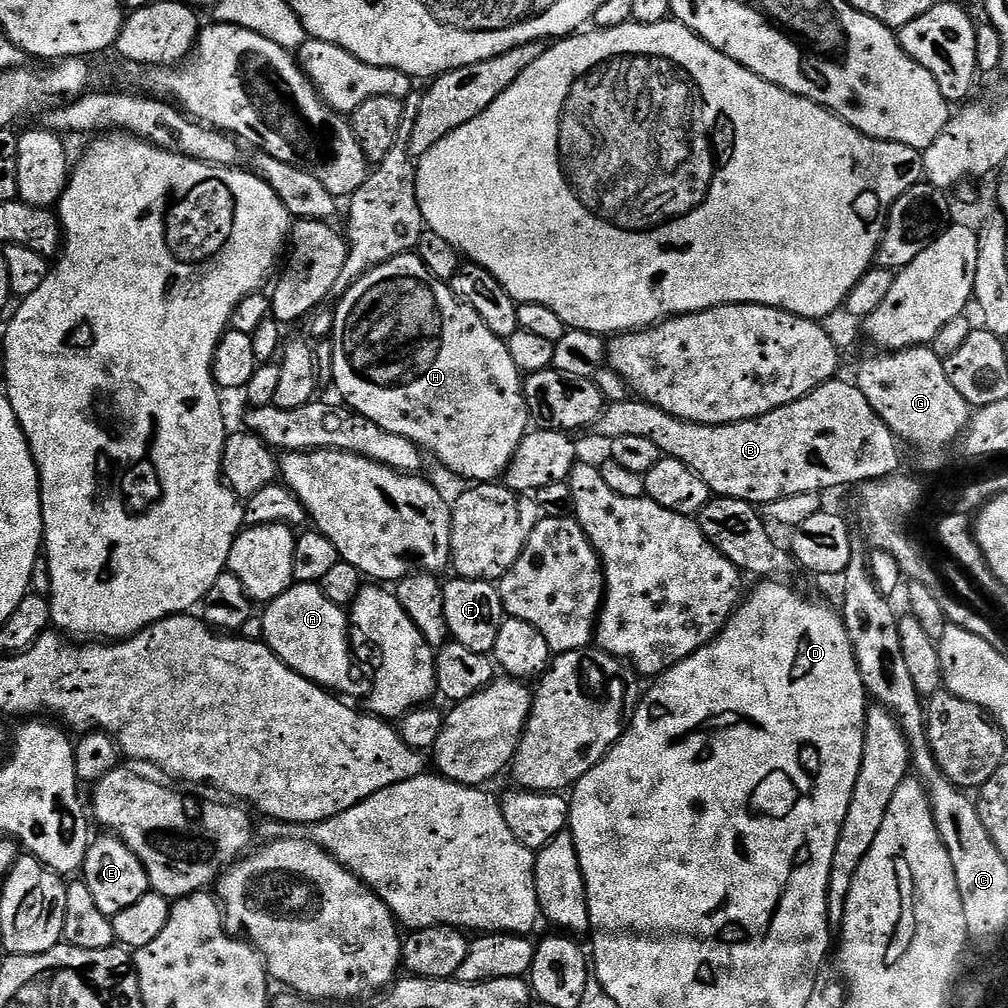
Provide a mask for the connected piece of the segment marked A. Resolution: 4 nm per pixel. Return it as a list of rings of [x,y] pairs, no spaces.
[[[293,583],[292,587],[278,594],[278,598],[267,601],[265,608],[268,609],[262,612],[262,640],[283,664],[333,693],[365,695],[365,685],[356,684],[356,676],[352,673],[354,657],[350,643],[349,613],[341,605],[330,602],[319,583]]]

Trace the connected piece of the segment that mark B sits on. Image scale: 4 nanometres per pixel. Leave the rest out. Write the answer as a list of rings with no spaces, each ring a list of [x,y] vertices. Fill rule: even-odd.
[[[843,378],[828,380],[810,394],[770,414],[737,424],[695,424],[674,418],[666,414],[666,410],[639,398],[631,399],[620,400],[617,404],[609,403],[605,407],[594,421],[597,434],[605,436],[608,442],[623,437],[646,438],[654,442],[664,456],[690,466],[690,470],[694,470],[694,474],[698,474],[698,478],[702,478],[702,482],[706,482],[716,496],[729,496],[748,504],[767,506],[790,495],[823,493],[824,488],[840,488],[843,484],[859,486],[870,480],[883,480],[901,471],[898,438],[890,426],[882,422],[870,402],[866,402],[862,390],[855,383],[848,381],[847,384]]]

